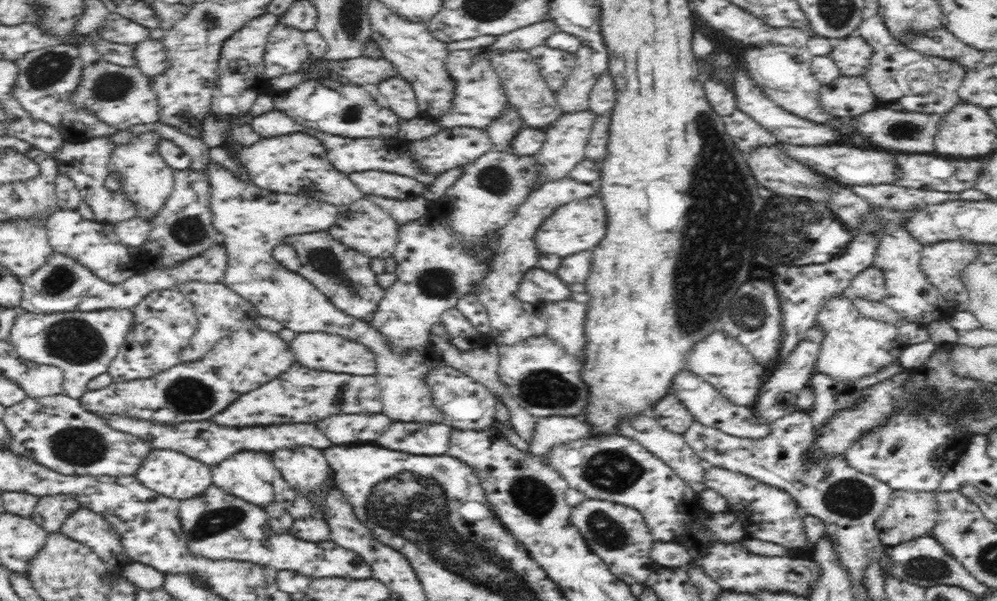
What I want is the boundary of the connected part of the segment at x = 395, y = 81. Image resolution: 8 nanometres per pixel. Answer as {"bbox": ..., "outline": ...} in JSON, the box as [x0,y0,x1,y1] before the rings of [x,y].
{"bbox":[377,76,418,119],"outline":[[[400,76],[388,77],[377,84],[384,100],[382,105],[390,106],[403,119],[412,119],[418,116],[418,100],[412,92],[411,84]]]}

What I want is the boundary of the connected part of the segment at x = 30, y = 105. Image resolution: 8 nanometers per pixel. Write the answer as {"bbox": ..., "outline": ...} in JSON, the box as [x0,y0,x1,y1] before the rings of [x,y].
{"bbox":[12,44,116,142],"outline":[[[57,44],[41,49],[34,49],[28,51],[22,58],[15,61],[18,65],[18,78],[16,84],[12,88],[12,96],[20,101],[20,105],[34,117],[40,119],[56,128],[64,128],[68,134],[62,132],[64,140],[72,142],[85,141],[94,137],[108,137],[116,128],[111,127],[108,123],[98,119],[94,112],[86,109],[80,109],[74,101],[72,101],[72,94],[80,84],[82,74],[82,59],[80,58],[80,51],[78,46],[72,44]]]}

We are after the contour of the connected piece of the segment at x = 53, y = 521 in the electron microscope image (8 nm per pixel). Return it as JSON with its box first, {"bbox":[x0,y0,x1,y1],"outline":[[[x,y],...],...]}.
{"bbox":[31,496,82,533],"outline":[[[48,496],[40,497],[33,508],[31,518],[34,519],[47,533],[61,530],[64,521],[76,510],[82,508],[75,497]]]}

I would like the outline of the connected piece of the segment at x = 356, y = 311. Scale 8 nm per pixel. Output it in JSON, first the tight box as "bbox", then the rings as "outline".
{"bbox":[284,231,385,320],"outline":[[[328,231],[292,235],[284,240],[296,249],[300,259],[300,275],[306,277],[338,310],[358,320],[369,320],[385,294],[370,268],[371,257],[347,247]]]}

